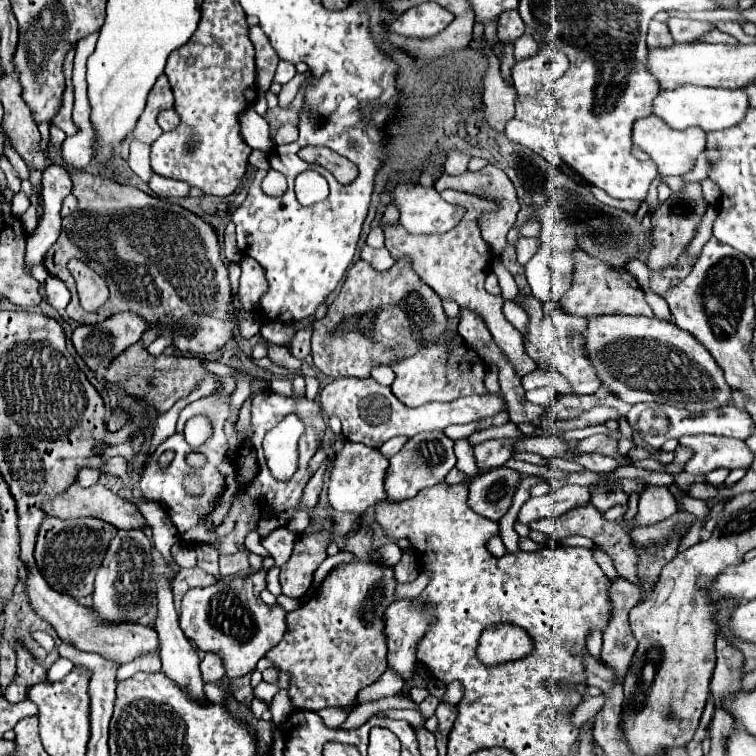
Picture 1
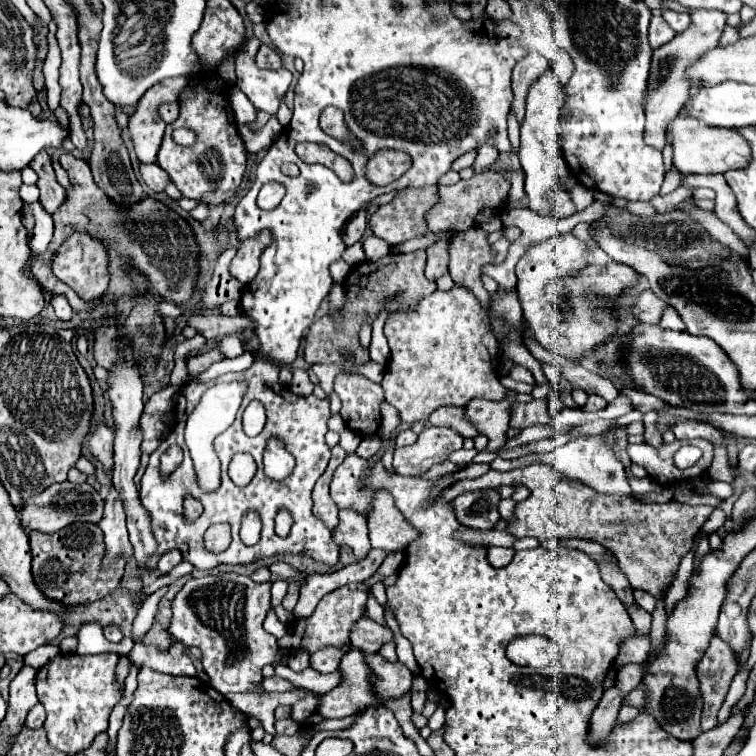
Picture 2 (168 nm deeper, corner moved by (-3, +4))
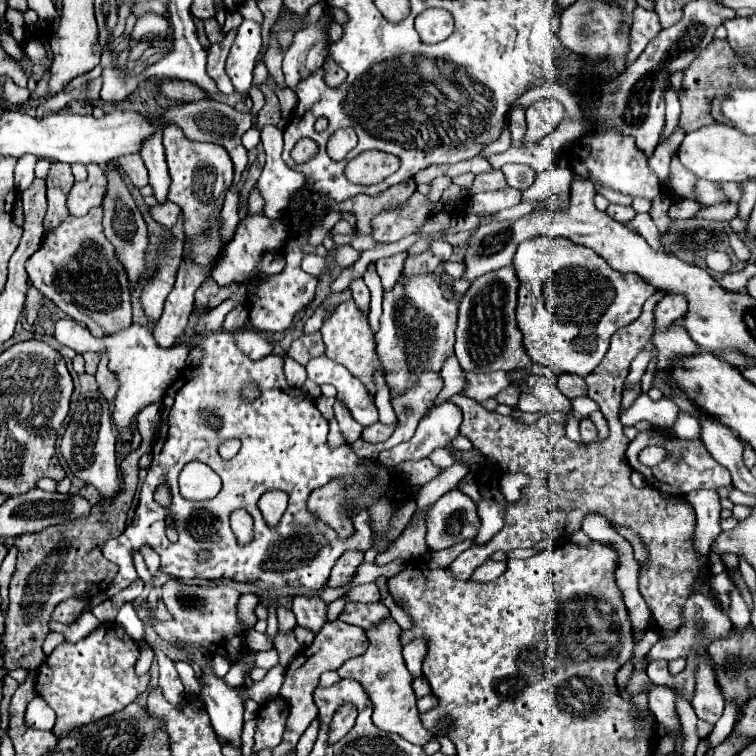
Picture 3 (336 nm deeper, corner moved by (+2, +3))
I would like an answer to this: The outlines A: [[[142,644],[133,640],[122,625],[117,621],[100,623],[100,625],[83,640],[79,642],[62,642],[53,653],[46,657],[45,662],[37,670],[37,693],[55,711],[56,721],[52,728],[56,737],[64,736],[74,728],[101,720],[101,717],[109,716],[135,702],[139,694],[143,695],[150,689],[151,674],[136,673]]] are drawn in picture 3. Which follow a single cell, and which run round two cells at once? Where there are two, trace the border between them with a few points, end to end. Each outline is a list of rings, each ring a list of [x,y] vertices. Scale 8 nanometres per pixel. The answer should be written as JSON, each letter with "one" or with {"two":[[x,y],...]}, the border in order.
{"A":"one"}

